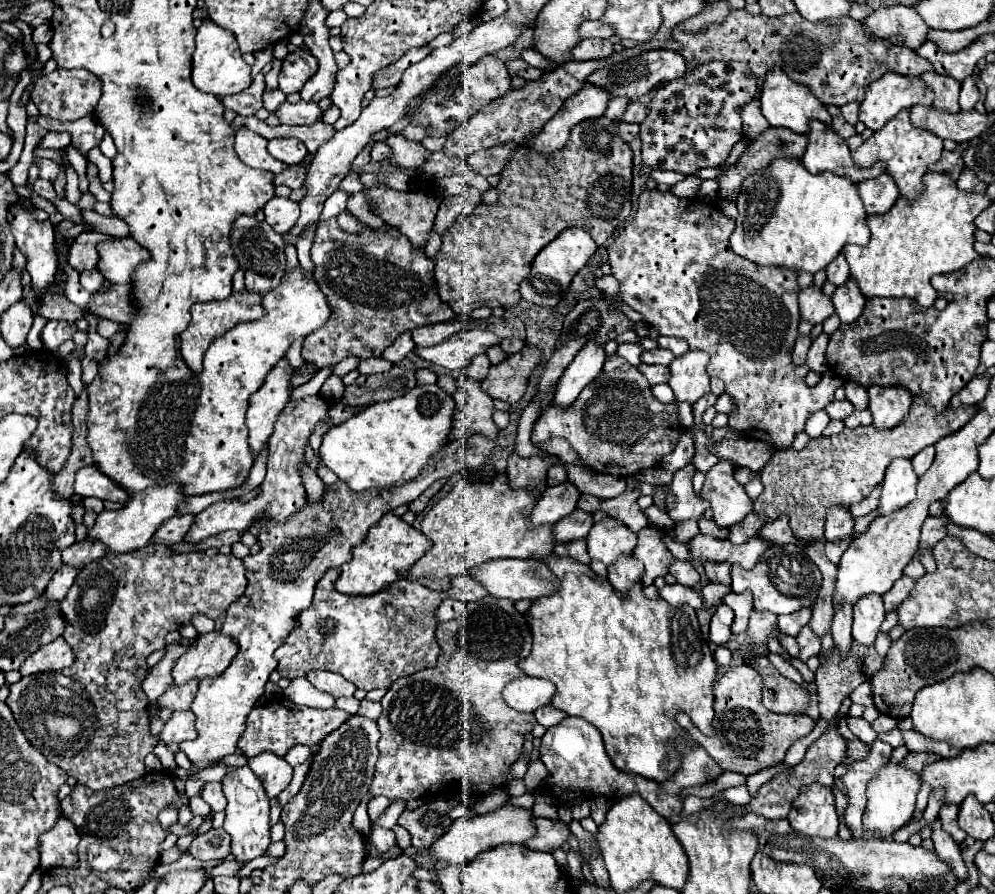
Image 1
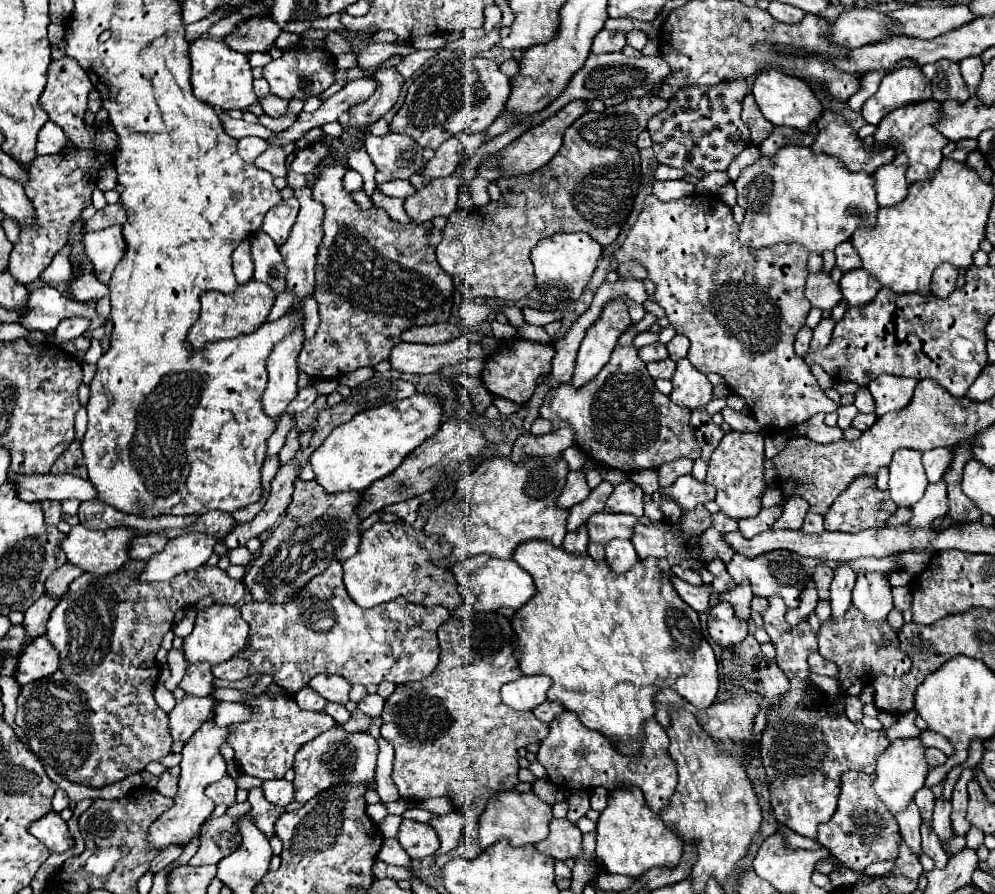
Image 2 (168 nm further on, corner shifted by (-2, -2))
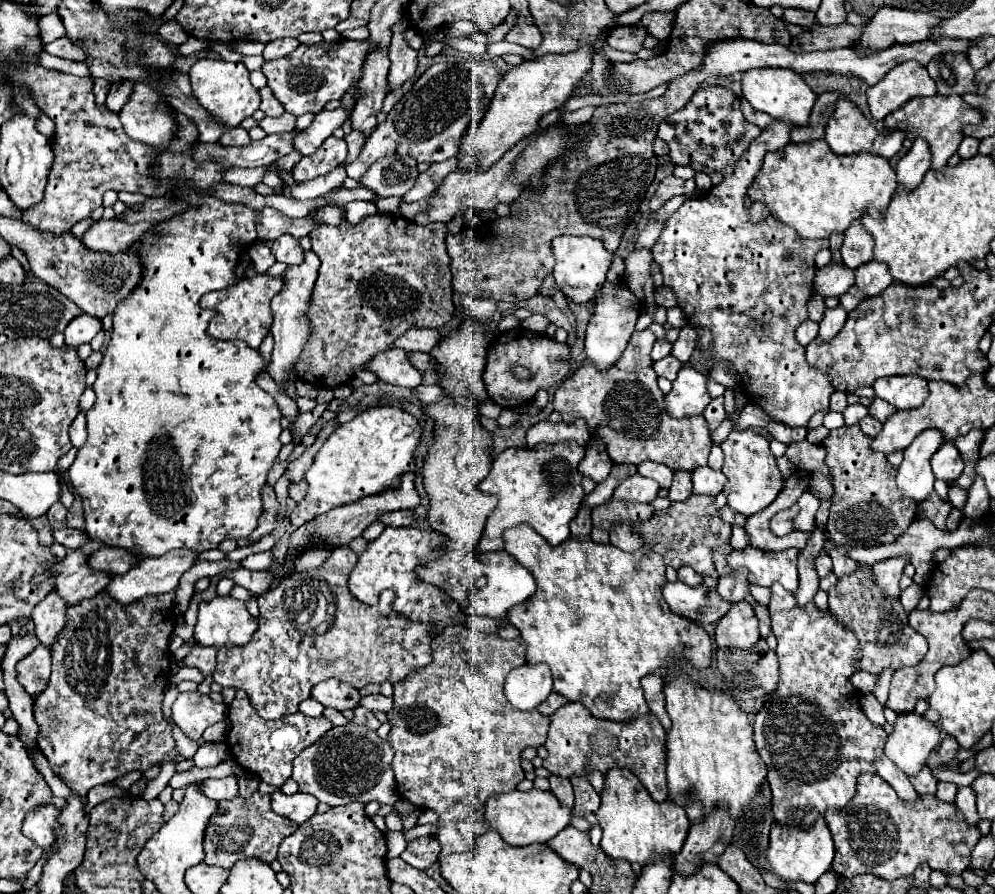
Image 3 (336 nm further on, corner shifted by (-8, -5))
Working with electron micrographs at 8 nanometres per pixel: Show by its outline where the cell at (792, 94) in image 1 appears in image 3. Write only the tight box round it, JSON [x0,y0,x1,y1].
[742,69,816,127]

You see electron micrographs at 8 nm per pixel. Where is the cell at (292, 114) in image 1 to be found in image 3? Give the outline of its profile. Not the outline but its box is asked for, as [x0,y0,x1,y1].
[260,87,286,117]

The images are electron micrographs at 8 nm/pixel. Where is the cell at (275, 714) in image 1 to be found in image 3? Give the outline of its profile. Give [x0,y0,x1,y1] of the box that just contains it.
[226,691,332,787]

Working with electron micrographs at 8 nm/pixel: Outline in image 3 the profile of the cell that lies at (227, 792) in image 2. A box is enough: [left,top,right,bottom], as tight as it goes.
[202,777,238,801]

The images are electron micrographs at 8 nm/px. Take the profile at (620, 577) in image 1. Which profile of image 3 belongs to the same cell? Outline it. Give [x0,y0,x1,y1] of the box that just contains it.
[610,523,644,553]

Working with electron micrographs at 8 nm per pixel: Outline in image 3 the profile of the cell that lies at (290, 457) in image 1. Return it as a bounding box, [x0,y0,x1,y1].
[106,549,198,605]

